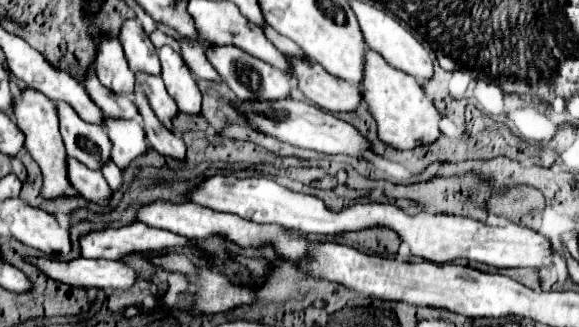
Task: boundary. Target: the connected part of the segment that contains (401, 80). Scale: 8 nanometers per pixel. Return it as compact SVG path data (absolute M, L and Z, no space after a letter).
M366 50L362 84L358 86L362 92L362 102L366 104L368 112L376 120L378 138L384 144L390 144L392 148L400 148L400 150L410 150L416 144L428 144L440 136L438 120L442 116L434 108L434 102L428 100L428 96L424 94L420 82L410 74L392 68L378 52Z

